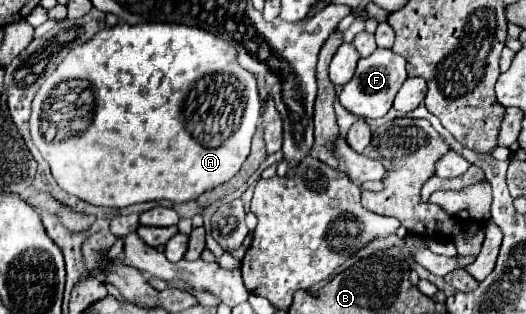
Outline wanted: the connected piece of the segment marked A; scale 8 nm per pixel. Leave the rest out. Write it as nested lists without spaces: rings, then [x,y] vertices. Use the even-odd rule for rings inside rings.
[[[120,22],[114,28],[100,30],[86,44],[76,46],[64,58],[58,70],[44,82],[44,86],[40,86],[32,102],[30,134],[36,148],[42,152],[44,160],[50,164],[52,176],[58,182],[58,186],[80,200],[86,200],[94,206],[112,206],[112,208],[124,208],[130,204],[150,202],[150,200],[170,200],[176,204],[184,204],[184,202],[196,200],[202,192],[228,182],[240,170],[240,166],[250,154],[250,140],[256,132],[260,114],[262,114],[262,100],[258,94],[256,76],[244,70],[236,62],[236,48],[228,46],[222,38],[208,34],[206,30],[184,26],[184,24],[142,22],[142,24],[130,26],[126,22]]]

